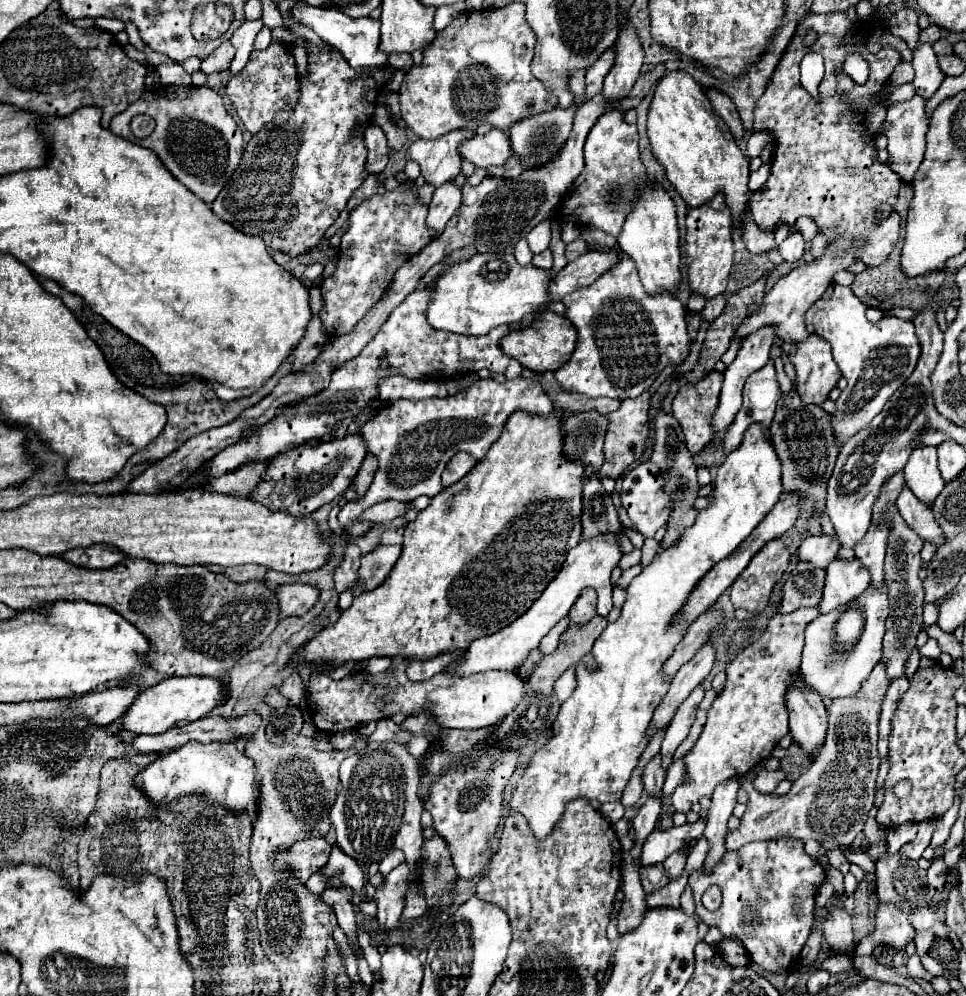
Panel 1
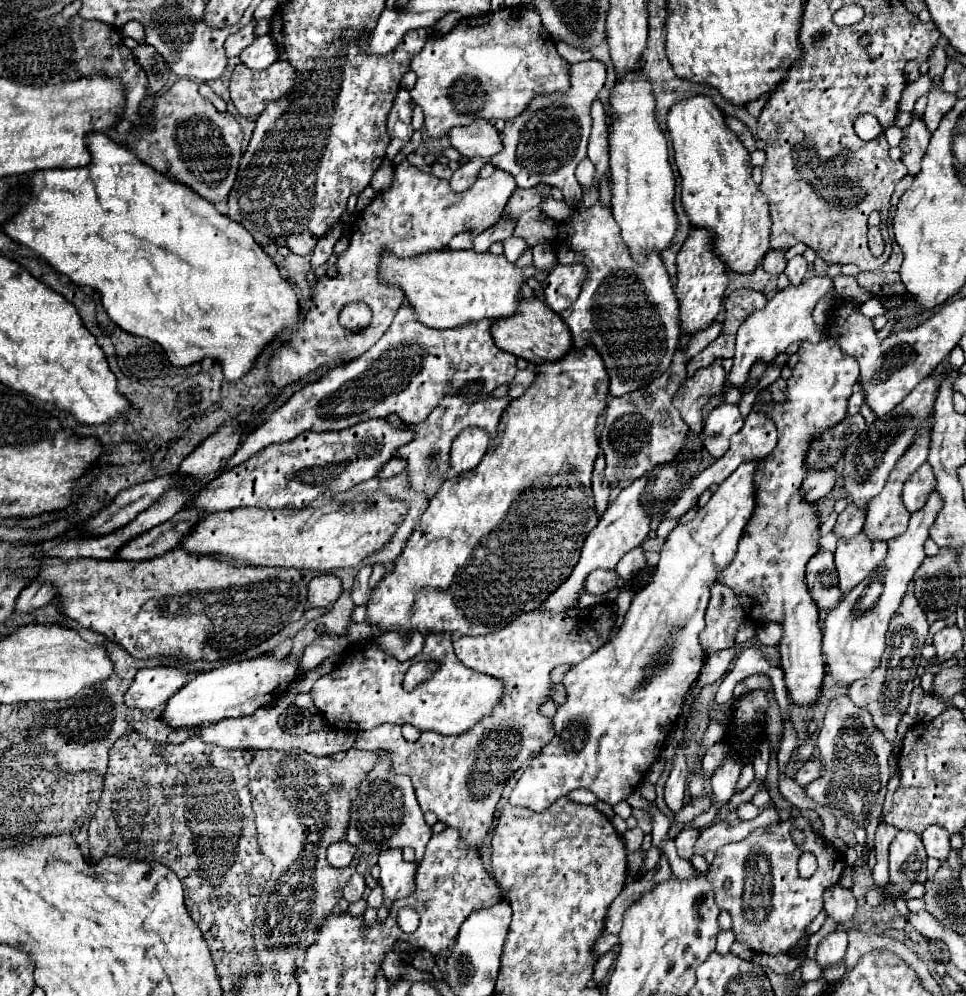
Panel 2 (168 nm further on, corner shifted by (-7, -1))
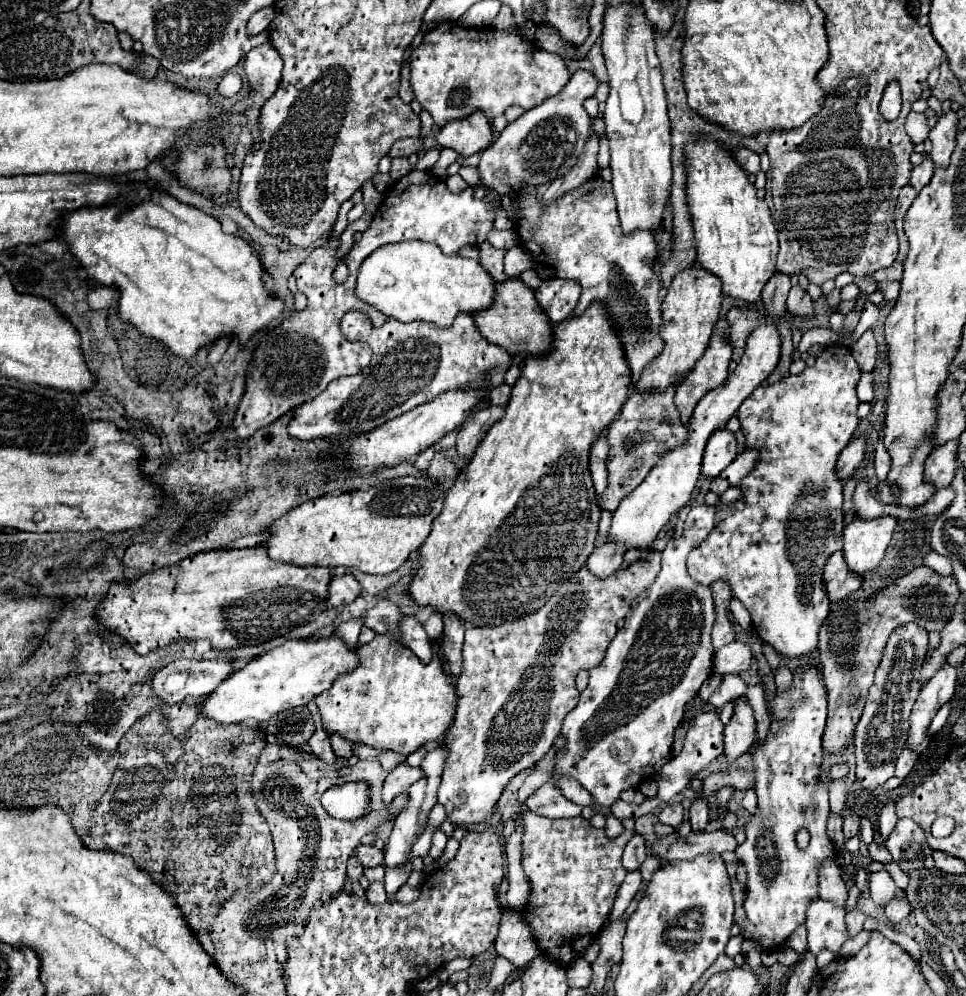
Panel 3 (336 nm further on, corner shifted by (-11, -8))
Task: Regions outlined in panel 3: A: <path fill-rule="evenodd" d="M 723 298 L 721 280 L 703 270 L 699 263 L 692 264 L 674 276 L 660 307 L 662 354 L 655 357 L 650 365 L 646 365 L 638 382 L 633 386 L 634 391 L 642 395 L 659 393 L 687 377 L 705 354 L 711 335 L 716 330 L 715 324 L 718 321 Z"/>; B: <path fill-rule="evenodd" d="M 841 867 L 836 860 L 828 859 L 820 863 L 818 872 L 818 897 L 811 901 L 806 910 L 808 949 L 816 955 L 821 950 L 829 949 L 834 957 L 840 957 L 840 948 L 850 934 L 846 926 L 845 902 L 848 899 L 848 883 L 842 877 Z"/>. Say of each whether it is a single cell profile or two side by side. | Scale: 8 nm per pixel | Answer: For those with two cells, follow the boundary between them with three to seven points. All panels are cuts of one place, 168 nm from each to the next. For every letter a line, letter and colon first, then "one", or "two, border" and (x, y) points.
A: one
B: two, border (818, 897), (820, 896), (824, 900), (833, 901), (844, 907)

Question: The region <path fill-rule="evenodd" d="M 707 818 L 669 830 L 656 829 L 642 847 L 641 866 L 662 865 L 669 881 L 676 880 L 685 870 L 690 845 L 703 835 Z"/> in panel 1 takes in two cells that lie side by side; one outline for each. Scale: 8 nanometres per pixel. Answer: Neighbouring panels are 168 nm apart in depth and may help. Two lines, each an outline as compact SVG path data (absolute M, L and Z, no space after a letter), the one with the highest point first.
M707 818L669 830L656 829L648 836L642 847L641 866L663 865L665 858L677 850L686 850L703 835Z
M677 850L669 854L663 862L663 872L669 876L669 881L676 880L680 873L685 870L688 850Z

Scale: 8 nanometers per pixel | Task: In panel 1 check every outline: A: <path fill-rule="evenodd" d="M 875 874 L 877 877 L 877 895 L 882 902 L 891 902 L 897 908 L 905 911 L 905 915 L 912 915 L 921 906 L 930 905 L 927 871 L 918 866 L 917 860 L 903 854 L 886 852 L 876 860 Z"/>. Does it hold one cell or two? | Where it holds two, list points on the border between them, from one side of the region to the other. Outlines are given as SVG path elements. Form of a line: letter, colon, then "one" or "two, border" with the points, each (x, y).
A: one

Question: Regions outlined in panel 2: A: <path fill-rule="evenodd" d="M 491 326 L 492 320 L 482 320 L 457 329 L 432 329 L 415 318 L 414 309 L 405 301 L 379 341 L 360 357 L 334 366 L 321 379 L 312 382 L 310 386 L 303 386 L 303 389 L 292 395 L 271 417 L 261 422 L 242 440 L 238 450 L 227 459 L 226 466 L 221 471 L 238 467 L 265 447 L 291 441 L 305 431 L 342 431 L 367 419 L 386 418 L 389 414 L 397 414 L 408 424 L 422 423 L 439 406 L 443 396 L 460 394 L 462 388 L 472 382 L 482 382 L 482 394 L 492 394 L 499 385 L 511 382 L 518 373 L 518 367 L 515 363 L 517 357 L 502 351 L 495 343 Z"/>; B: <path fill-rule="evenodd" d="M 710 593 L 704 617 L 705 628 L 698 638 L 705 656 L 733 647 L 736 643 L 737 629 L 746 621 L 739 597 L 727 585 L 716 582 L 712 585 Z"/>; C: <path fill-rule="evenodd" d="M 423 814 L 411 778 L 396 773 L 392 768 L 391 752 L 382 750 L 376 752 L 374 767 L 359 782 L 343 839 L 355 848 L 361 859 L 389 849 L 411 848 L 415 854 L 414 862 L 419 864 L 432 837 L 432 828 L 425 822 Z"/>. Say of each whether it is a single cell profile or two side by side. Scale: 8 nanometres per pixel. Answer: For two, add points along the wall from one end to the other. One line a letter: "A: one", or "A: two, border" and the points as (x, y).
A: one
B: one
C: one

